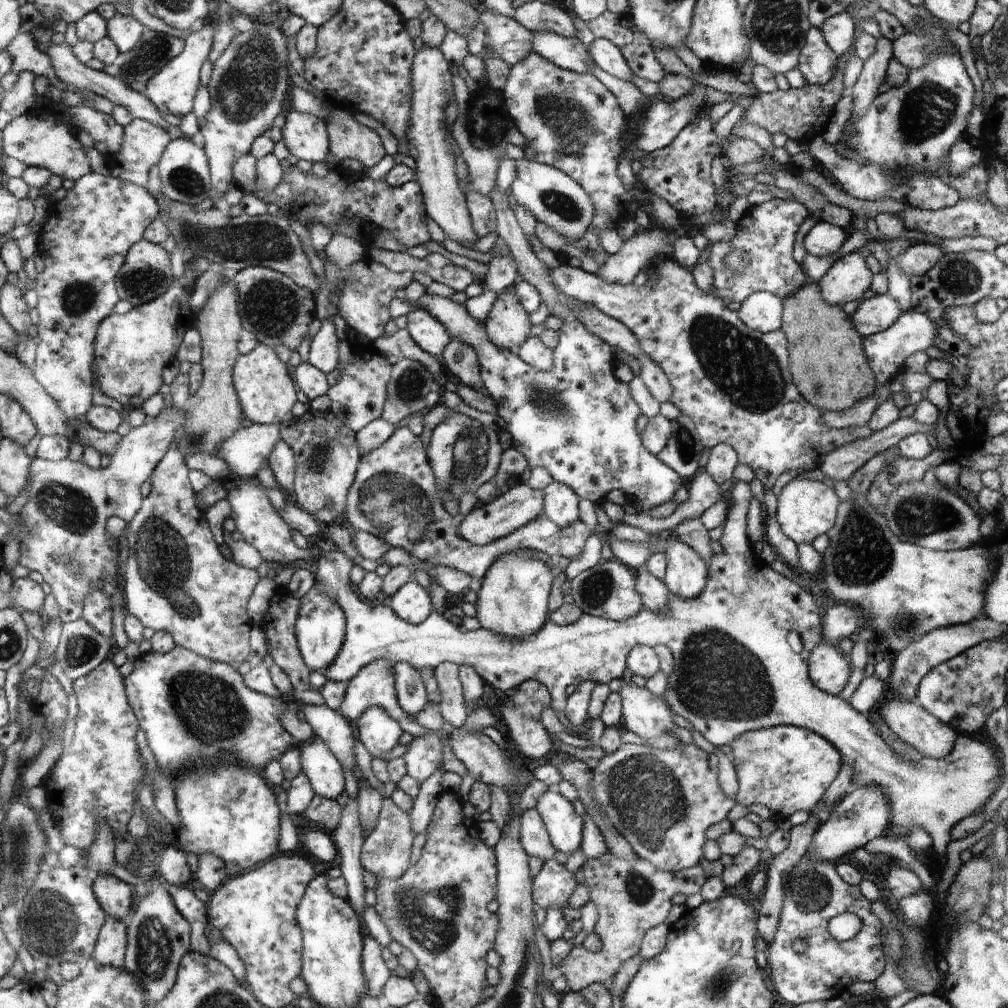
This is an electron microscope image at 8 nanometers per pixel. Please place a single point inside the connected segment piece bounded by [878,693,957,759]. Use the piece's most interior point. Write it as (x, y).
(918, 729)

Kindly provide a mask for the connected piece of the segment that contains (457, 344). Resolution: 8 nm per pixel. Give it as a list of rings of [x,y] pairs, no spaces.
[[[452,337],[443,353],[449,376],[458,377],[462,385],[482,393],[481,371],[472,346],[459,337]]]

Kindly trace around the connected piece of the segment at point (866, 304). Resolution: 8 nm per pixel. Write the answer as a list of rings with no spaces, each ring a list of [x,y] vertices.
[[[888,294],[876,295],[869,300],[863,300],[850,318],[856,331],[868,337],[894,326],[903,312],[903,308],[894,297]]]

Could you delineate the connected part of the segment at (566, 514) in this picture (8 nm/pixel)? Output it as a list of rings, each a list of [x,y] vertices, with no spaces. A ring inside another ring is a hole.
[[[553,481],[543,492],[543,514],[557,528],[571,526],[579,520],[580,499],[569,487]]]

